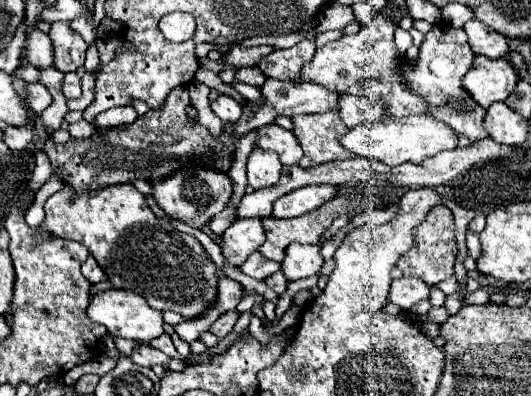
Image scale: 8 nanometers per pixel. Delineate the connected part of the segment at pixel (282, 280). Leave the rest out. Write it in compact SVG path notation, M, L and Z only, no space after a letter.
M276 272L274 276L266 278L264 282L266 282L274 292L278 292L278 295L284 294L284 290L287 290L288 281L282 272Z

